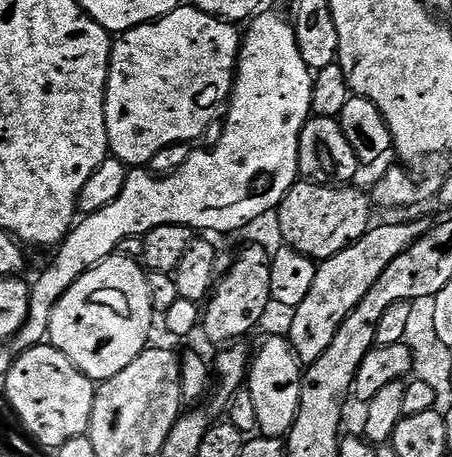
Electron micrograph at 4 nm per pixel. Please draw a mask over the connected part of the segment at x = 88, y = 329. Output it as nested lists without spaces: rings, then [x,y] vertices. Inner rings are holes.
[[[117,254],[100,261],[94,268],[87,268],[86,273],[56,302],[48,343],[95,382],[120,374],[124,366],[132,366],[132,362],[136,362],[136,358],[151,343],[150,327],[156,319],[152,298],[148,294],[147,275],[147,269],[139,261]]]

